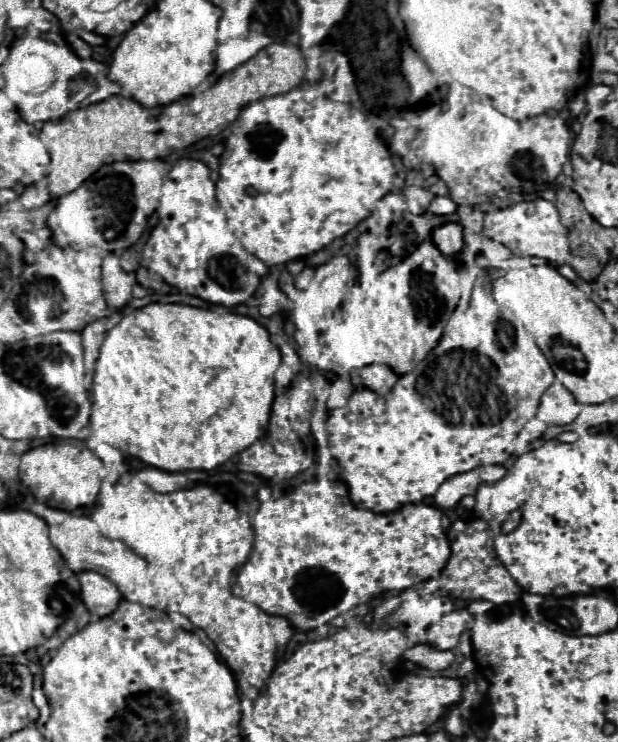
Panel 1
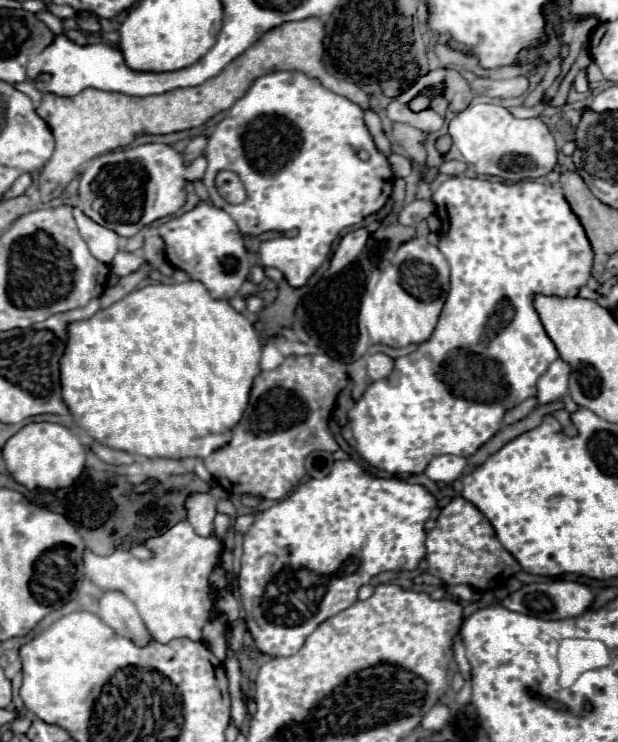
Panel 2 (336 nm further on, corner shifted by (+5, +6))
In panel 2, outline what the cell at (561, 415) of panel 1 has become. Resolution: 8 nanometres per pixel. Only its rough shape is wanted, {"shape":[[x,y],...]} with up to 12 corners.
{"shape":[[558,358],[538,380],[538,402],[568,394],[570,364]]}

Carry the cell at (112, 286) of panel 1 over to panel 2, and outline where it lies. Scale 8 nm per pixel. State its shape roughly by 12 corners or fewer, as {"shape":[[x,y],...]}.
{"shape":[[80,208],[74,218],[92,256],[110,264],[118,234],[90,220]]}

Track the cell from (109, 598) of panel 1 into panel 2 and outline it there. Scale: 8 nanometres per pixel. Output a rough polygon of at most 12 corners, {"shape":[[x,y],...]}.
{"shape":[[104,592],[98,616],[116,634],[146,646],[152,636],[122,592]]}

